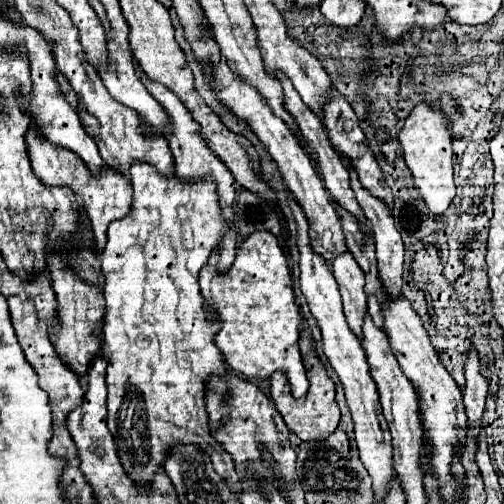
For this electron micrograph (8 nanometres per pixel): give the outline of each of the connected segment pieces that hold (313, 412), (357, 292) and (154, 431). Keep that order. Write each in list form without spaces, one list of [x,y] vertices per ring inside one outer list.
[[[313,348],[305,356],[305,368],[307,368],[307,378],[309,378],[309,392],[303,398],[293,398],[291,388],[289,388],[289,380],[285,380],[285,374],[275,372],[269,378],[269,382],[271,382],[271,400],[279,408],[279,414],[283,416],[283,420],[289,426],[291,432],[295,432],[301,440],[315,440],[315,438],[329,436],[337,428],[339,408],[337,408],[337,402],[335,402],[335,384],[327,376],[325,366],[321,364],[321,360],[319,360],[319,356],[315,354]]]
[[[345,252],[335,258],[331,264],[335,280],[339,284],[339,292],[343,298],[343,312],[347,318],[349,328],[361,340],[361,324],[367,316],[367,296],[365,296],[365,274],[357,268],[351,252]]]
[[[133,164],[133,168],[129,168],[129,178],[131,178],[131,186],[133,186],[131,210],[125,218],[109,224],[107,246],[101,252],[101,272],[105,272],[103,296],[105,296],[105,310],[107,310],[105,322],[103,322],[103,354],[101,354],[107,360],[107,388],[109,388],[107,426],[115,438],[119,460],[121,460],[127,476],[133,482],[139,482],[141,488],[149,488],[149,484],[153,484],[153,476],[157,474],[157,468],[163,466],[165,456],[171,452],[171,448],[175,448],[177,444],[195,444],[195,446],[201,446],[201,450],[211,456],[211,464],[213,464],[215,472],[223,476],[225,484],[229,484],[229,488],[233,488],[233,492],[241,492],[241,480],[239,480],[239,474],[235,472],[235,464],[233,464],[231,456],[221,448],[221,444],[211,436],[209,418],[207,418],[207,410],[205,410],[207,380],[215,374],[227,372],[221,350],[215,346],[215,334],[219,332],[219,322],[215,318],[211,318],[211,314],[205,310],[207,304],[205,304],[205,298],[201,296],[201,290],[199,290],[199,270],[209,260],[211,252],[217,246],[217,240],[221,240],[223,216],[221,216],[221,208],[217,204],[217,192],[215,192],[211,180],[201,180],[201,184],[189,184],[189,180],[177,180],[175,176],[165,178],[151,164]]]

